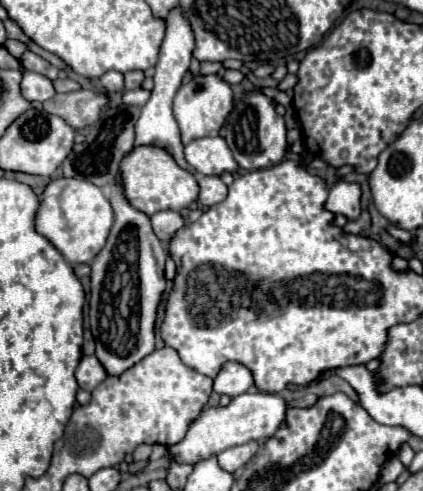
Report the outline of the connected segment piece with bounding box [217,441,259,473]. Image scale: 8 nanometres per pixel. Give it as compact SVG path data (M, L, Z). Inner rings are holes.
M249 441L249 443L245 443L245 445L229 447L229 449L225 449L225 451L221 451L221 453L217 455L219 465L221 465L225 471L233 473L233 471L237 471L241 465L245 465L245 463L253 457L253 453L257 451L257 447L259 447L257 441Z

